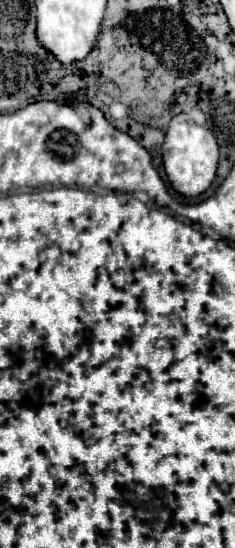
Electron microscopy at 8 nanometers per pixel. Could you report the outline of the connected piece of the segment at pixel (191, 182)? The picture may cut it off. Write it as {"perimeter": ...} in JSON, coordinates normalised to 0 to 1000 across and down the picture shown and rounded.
{"perimeter":[[[791,206],[749,210],[706,239],[706,254],[689,265],[689,290],[698,290],[698,312],[715,319],[723,338],[783,359],[834,359],[868,352],[919,323],[919,305],[928,305],[919,250],[902,246],[894,235],[834,228]]]}

